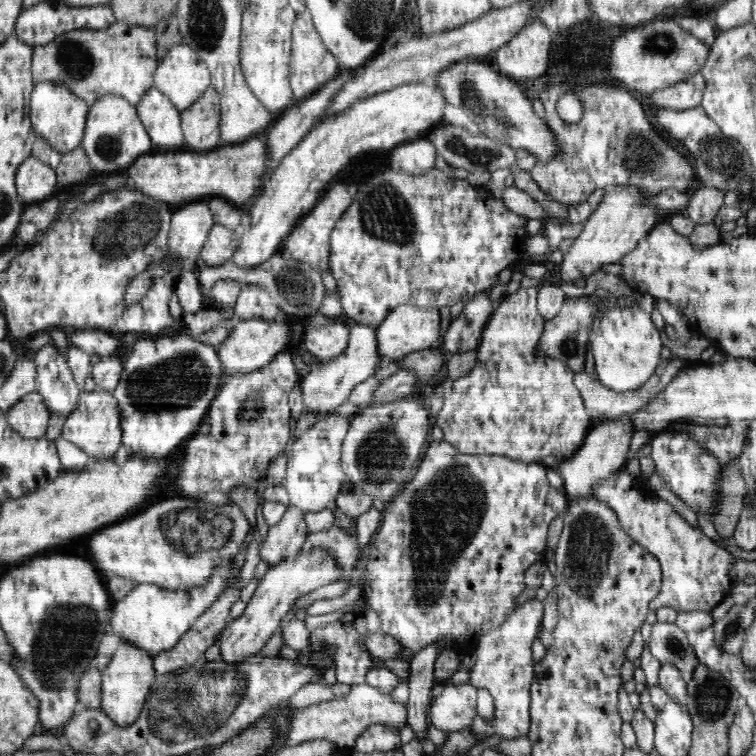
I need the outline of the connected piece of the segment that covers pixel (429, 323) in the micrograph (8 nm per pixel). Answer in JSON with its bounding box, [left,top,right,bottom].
[376,303,441,363]

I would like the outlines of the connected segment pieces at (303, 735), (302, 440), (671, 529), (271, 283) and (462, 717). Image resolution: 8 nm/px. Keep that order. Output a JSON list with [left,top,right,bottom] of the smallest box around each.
[[285,684,407,751],[282,412,350,512],[592,468,736,613],[196,253,326,323],[429,682,477,734]]

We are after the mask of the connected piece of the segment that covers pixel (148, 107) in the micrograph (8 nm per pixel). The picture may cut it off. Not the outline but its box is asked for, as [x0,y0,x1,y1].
[136,87,185,151]

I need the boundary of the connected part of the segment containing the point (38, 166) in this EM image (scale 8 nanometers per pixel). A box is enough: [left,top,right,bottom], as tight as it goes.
[15,157,61,204]

